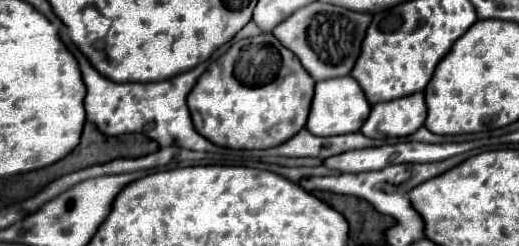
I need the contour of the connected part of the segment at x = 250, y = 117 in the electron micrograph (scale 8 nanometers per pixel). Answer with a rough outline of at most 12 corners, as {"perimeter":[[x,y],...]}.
{"perimeter":[[271,33],[237,41],[187,97],[227,149],[307,123],[313,77]]}

